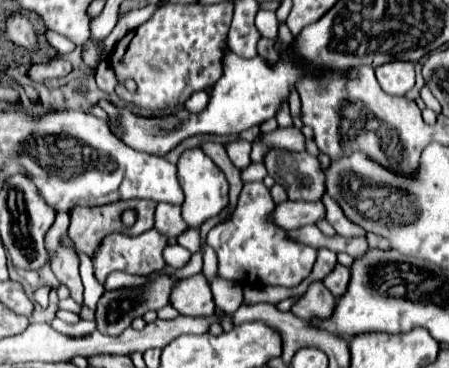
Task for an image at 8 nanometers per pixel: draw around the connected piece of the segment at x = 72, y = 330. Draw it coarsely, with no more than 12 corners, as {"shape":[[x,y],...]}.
{"shape":[[53,319],[51,327],[67,337],[85,337],[97,329],[95,321],[69,325]]}

